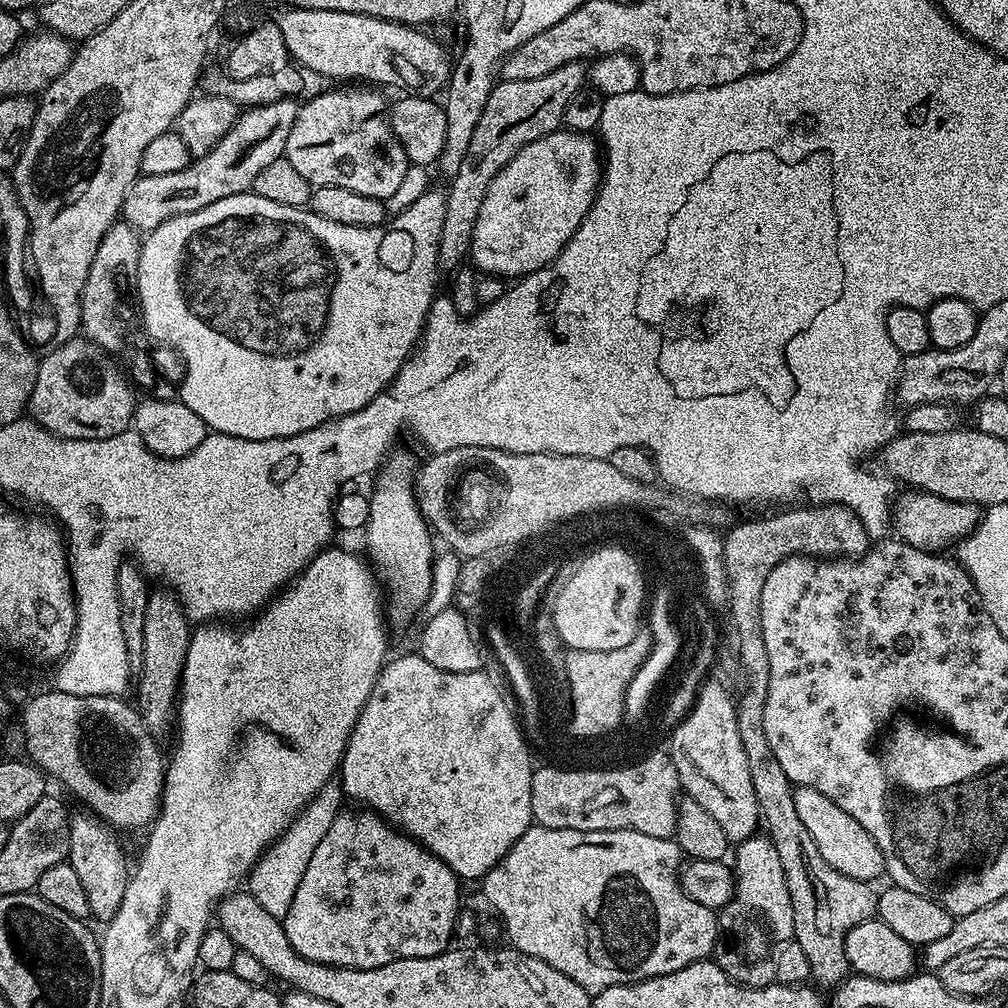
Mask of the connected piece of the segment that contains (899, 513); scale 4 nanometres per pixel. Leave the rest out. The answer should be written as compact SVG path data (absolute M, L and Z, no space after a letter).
M919 490L906 492L905 496L895 497L891 523L894 525L894 532L896 528L895 535L899 539L923 552L940 554L948 550L944 548L951 549L957 542L963 541L965 536L972 535L982 519L981 509L975 504L944 500L940 496Z

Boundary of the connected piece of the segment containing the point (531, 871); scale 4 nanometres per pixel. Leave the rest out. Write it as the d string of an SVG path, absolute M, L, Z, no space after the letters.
M541 824L528 828L514 846L482 878L484 896L492 903L492 908L504 919L504 928L508 931L507 943L517 948L522 954L554 966L566 978L574 978L578 986L585 988L589 994L606 990L609 984L637 984L640 980L649 980L662 974L674 974L682 966L690 966L699 960L707 960L713 955L718 933L718 916L713 909L694 902L680 887L680 869L682 853L680 845L672 838L653 838L651 834L638 834L638 830L558 830Z

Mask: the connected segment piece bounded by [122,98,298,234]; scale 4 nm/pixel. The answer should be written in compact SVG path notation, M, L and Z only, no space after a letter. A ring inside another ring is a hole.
M292 98L241 111L235 126L205 156L195 157L182 170L174 170L174 174L141 175L124 199L123 223L147 234L178 214L194 214L194 210L202 210L202 206L210 206L218 198L249 191L259 172L284 156L297 111L297 101Z

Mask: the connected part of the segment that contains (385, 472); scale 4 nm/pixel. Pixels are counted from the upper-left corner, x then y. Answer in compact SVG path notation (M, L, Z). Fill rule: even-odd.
M393 451L383 461L375 477L376 489L371 489L368 498L370 518L362 529L364 544L368 547L367 559L386 589L386 620L393 629L410 623L432 596L434 539L416 501L414 477L417 471L418 460L408 452Z

